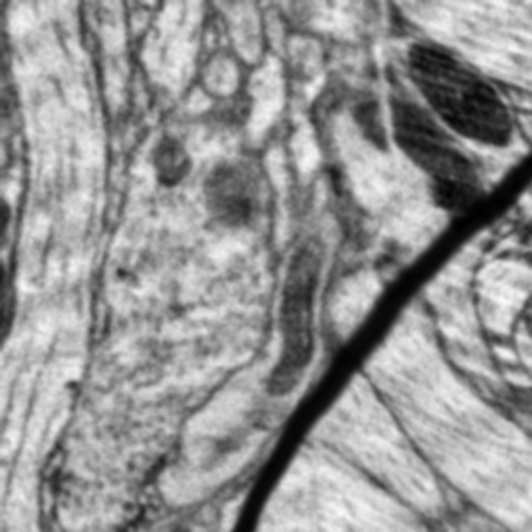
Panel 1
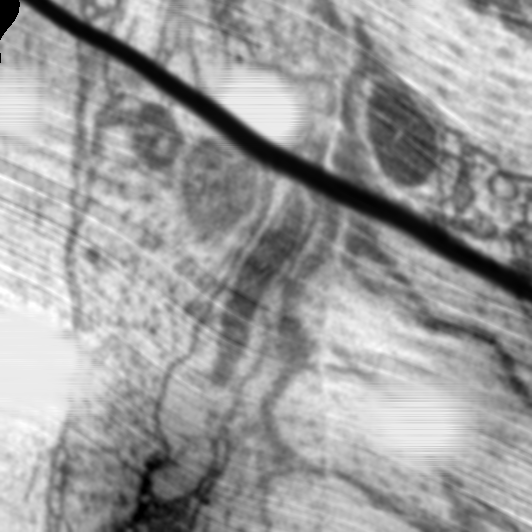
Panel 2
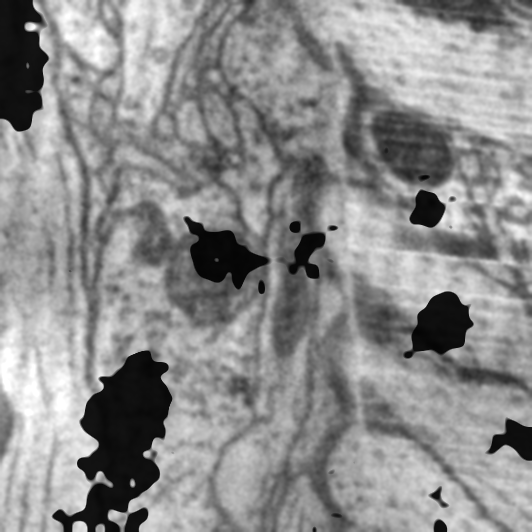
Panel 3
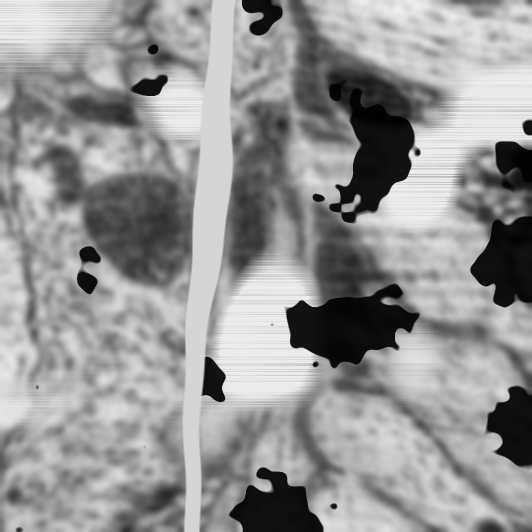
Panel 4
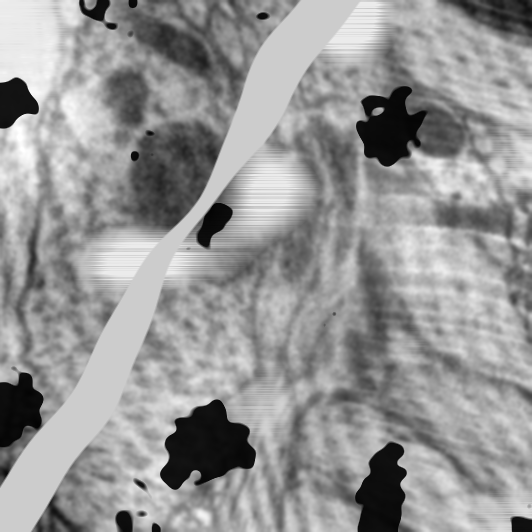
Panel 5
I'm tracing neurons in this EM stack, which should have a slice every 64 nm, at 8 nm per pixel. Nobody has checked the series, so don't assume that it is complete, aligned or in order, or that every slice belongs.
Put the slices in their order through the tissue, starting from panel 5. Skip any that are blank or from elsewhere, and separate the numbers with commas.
5, 4, 3, 2, 1

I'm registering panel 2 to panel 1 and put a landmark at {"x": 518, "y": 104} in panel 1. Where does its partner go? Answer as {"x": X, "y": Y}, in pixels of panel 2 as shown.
{"x": 450, "y": 148}

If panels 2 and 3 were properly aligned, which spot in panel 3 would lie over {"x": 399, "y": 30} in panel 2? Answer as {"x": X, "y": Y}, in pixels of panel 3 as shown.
{"x": 378, "y": 55}

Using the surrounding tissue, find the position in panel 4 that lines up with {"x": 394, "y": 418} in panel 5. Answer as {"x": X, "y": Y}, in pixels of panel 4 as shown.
{"x": 401, "y": 408}

